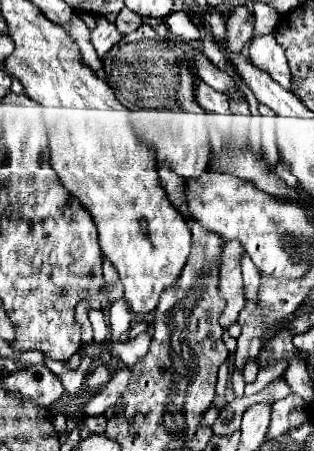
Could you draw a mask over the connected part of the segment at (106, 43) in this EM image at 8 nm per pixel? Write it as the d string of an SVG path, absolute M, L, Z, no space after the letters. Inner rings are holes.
M97 17L97 27L91 31L91 43L99 57L103 57L117 41L121 39L121 33L113 23L109 23L103 17Z

